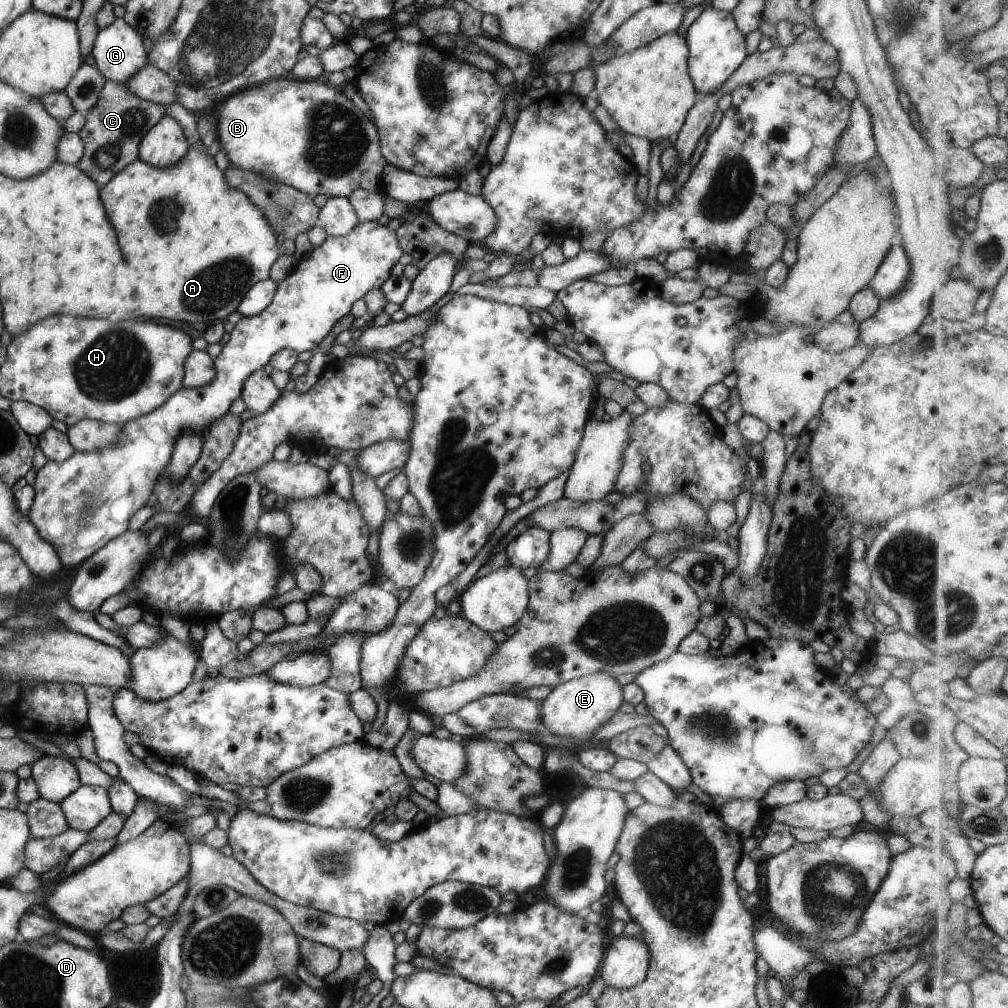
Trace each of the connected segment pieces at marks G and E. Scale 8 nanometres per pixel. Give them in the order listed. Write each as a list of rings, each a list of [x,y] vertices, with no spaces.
[[[122,18],[99,29],[90,55],[107,81],[125,83],[148,64],[142,38]]]
[[[596,672],[553,687],[541,701],[539,718],[542,722],[542,733],[585,740],[592,738],[592,732],[608,718],[611,718],[624,698],[622,686],[617,679],[606,672]]]

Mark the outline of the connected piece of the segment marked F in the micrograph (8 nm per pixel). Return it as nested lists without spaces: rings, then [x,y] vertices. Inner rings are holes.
[[[361,221],[349,231],[349,234],[342,237],[327,235],[327,238],[323,241],[323,244],[320,244],[317,248],[314,248],[308,258],[297,261],[285,279],[277,284],[271,302],[263,310],[261,310],[261,312],[241,317],[241,319],[234,324],[232,330],[230,331],[230,338],[228,342],[225,346],[222,346],[221,353],[212,359],[216,373],[211,382],[208,382],[202,387],[195,387],[192,389],[186,389],[182,386],[176,393],[173,393],[155,410],[149,411],[146,415],[140,416],[139,418],[127,421],[121,427],[120,433],[118,434],[118,440],[113,445],[110,445],[105,449],[101,449],[99,454],[97,450],[92,451],[91,453],[75,451],[63,462],[56,463],[55,461],[46,461],[44,466],[36,471],[35,479],[32,485],[33,490],[35,491],[35,496],[33,497],[32,505],[29,507],[28,520],[35,527],[35,530],[38,532],[39,536],[53,547],[53,550],[55,550],[58,559],[60,560],[60,564],[62,566],[69,566],[69,568],[71,568],[71,566],[76,568],[82,560],[85,560],[85,558],[91,556],[92,552],[95,552],[98,548],[101,548],[108,540],[111,540],[118,534],[121,534],[127,528],[127,521],[133,512],[143,507],[147,498],[150,497],[154,482],[157,478],[159,478],[161,470],[163,470],[163,468],[165,468],[168,464],[174,440],[177,436],[179,436],[179,433],[184,433],[185,429],[193,429],[202,436],[202,430],[206,426],[209,426],[209,424],[213,421],[216,421],[216,418],[222,417],[225,413],[227,413],[229,406],[231,406],[231,402],[240,396],[242,382],[245,378],[247,378],[254,370],[262,369],[263,366],[268,363],[268,360],[274,352],[277,352],[279,349],[293,349],[298,353],[305,350],[313,351],[319,342],[321,342],[321,339],[329,332],[329,330],[331,330],[333,324],[335,324],[341,316],[345,316],[350,312],[350,306],[352,305],[352,302],[355,302],[355,299],[361,298],[369,289],[380,288],[381,283],[385,282],[385,279],[389,276],[392,266],[397,263],[397,259],[402,253],[403,252],[399,246],[398,238],[396,237],[395,232],[391,229],[389,230],[389,228],[385,225],[379,226],[379,224],[376,224],[375,221]]]

